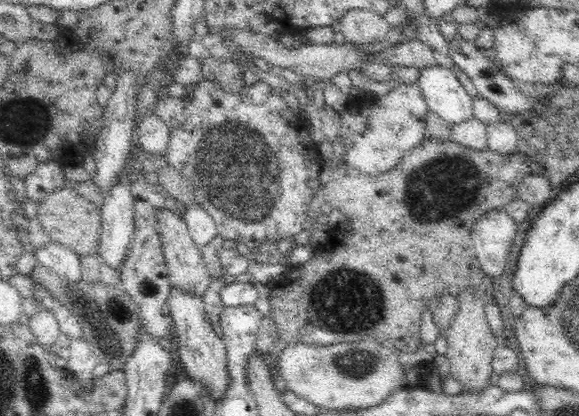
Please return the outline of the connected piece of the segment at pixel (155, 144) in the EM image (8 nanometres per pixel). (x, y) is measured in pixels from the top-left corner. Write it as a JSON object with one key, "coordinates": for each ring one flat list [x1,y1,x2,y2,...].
{"coordinates":[[153,113,138,122,135,128,136,147,145,153,164,155,167,152,171,127]]}

